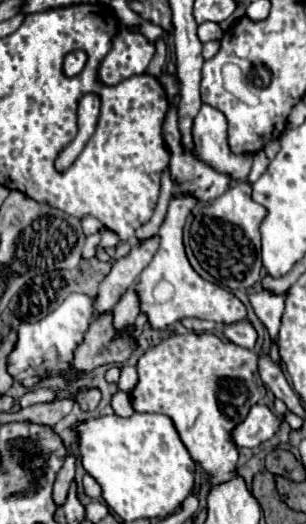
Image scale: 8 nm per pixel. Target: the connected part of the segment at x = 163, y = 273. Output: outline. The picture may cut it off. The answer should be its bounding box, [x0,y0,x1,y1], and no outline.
[134,194,246,330]

